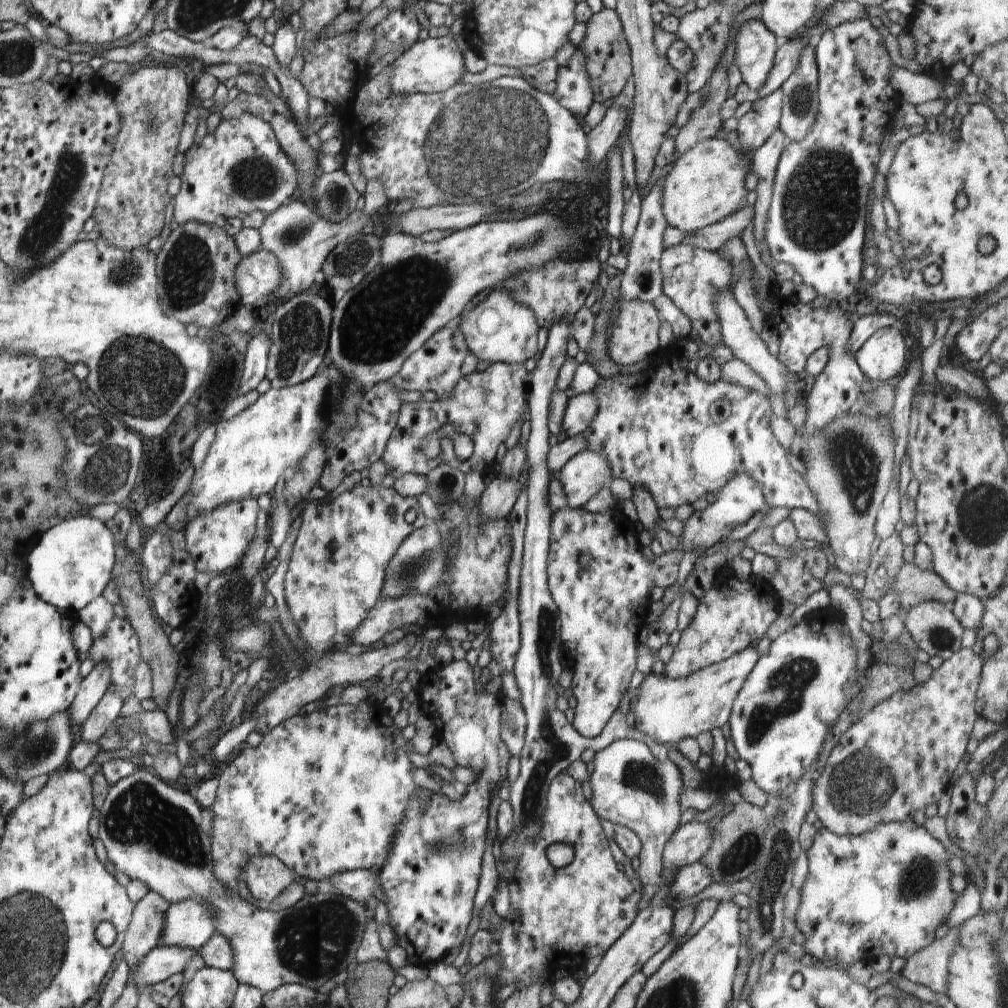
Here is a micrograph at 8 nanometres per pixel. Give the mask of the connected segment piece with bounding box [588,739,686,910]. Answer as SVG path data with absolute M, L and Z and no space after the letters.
M618 739L596 751L593 767L588 778L594 812L614 825L628 827L640 839L643 850L638 855L640 866L636 878L639 878L644 893L641 894L638 908L646 908L660 886L661 874L665 869L662 864L664 847L681 825L679 800L686 783L670 759L656 758L644 741L636 739Z

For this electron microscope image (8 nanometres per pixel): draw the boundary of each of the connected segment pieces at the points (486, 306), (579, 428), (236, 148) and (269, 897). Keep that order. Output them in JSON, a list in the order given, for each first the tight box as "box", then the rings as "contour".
[{"box":[455,288,538,365],"contour":[[[506,288],[492,290],[471,311],[462,312],[455,325],[461,329],[469,351],[484,362],[524,365],[538,352],[536,317],[527,306],[517,303]]]},{"box":[561,391,597,437],"contour":[[[592,391],[570,397],[562,416],[561,432],[567,437],[582,434],[596,411],[597,396]]]},{"box":[172,113,299,225],"contour":[[[244,113],[229,121],[220,121],[213,134],[207,134],[200,144],[194,143],[186,152],[186,164],[181,173],[181,188],[172,198],[174,205],[173,222],[176,225],[188,221],[214,223],[218,216],[239,218],[258,210],[265,214],[274,212],[279,206],[291,200],[294,190],[299,186],[296,182],[297,166],[282,150],[277,136],[269,122]]]},{"box":[243,854,296,902],"contour":[[[273,854],[250,857],[243,872],[250,894],[264,902],[272,902],[296,878],[295,872]]]}]

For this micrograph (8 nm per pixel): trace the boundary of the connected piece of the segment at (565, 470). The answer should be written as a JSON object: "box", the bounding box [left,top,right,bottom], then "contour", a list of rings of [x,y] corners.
{"box":[560,449,613,508],"contour":[[[582,449],[560,469],[561,489],[568,506],[580,508],[592,498],[603,485],[609,486],[613,477],[604,455]]]}

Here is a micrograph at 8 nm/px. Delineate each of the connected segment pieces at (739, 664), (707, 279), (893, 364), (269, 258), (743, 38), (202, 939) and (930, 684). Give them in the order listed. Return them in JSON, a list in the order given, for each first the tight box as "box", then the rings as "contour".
[{"box":[630,647,758,749],"contour":[[[746,647],[722,662],[694,671],[684,678],[651,672],[645,675],[639,686],[635,705],[631,706],[633,714],[630,720],[641,733],[667,749],[676,748],[686,737],[696,739],[701,732],[721,727],[729,721],[732,703],[758,658],[755,647]]]},{"box":[659,243,732,346],"contour":[[[687,243],[666,247],[661,254],[659,267],[663,276],[663,293],[691,320],[691,328],[700,342],[716,346],[721,344],[721,326],[713,307],[715,294],[732,288],[732,269],[718,251],[707,251]]]},{"box":[854,326,906,382],"contour":[[[894,326],[878,329],[854,354],[867,382],[896,381],[896,374],[906,364],[906,345]]]},{"box":[234,249,281,306],"contour":[[[258,249],[252,254],[243,256],[234,269],[234,286],[239,294],[239,304],[257,306],[262,302],[263,296],[268,296],[279,285],[281,274],[277,265],[277,258],[264,249]]]},{"box":[734,18,777,93],"contour":[[[752,18],[739,28],[735,41],[734,63],[739,66],[743,82],[756,93],[774,64],[777,37],[760,19]]]},{"box":[161,903,216,951],"contour":[[[170,903],[165,914],[161,942],[167,947],[198,951],[216,933],[215,918],[203,903]]]},{"box":[811,646,983,835],"contour":[[[962,646],[948,660],[945,660],[937,670],[934,670],[929,680],[914,685],[908,692],[899,691],[898,693],[894,693],[890,698],[878,703],[868,714],[865,714],[862,718],[848,726],[846,732],[841,734],[840,740],[835,748],[825,756],[826,761],[812,789],[813,803],[811,809],[814,810],[818,820],[822,822],[824,827],[832,834],[859,835],[882,823],[896,821],[904,823],[908,820],[913,820],[918,810],[925,810],[926,806],[933,802],[938,804],[940,795],[949,787],[949,779],[966,752],[966,745],[968,739],[971,737],[975,720],[979,717],[975,709],[975,694],[980,684],[982,664],[983,660],[979,654],[976,654],[972,649],[965,649]]]}]

